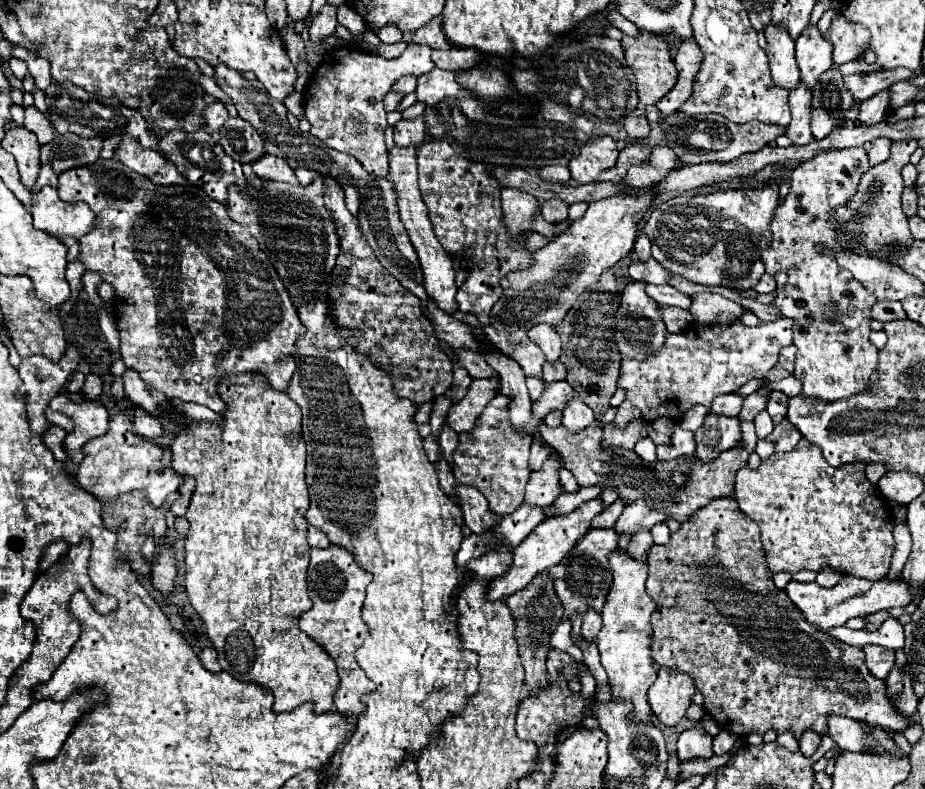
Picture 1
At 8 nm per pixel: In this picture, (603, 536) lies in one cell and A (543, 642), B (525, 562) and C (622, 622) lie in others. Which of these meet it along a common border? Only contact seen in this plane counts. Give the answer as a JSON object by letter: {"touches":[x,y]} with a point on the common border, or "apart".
{"A":{"touches":[557,594]},"B":{"touches":[570,549]},"C":{"touches":[610,577]}}

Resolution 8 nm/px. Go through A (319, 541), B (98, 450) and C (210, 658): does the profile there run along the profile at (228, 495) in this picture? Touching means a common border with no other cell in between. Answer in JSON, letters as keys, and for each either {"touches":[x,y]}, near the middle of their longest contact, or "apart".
{"A":{"touches":[307,538]},"B":{"touches":[178,471]},"C":{"touches":[217,656]}}

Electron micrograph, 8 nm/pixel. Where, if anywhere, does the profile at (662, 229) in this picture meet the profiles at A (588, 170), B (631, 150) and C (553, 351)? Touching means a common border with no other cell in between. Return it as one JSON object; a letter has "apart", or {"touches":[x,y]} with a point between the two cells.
{"A":"apart","B":"apart","C":"apart"}

